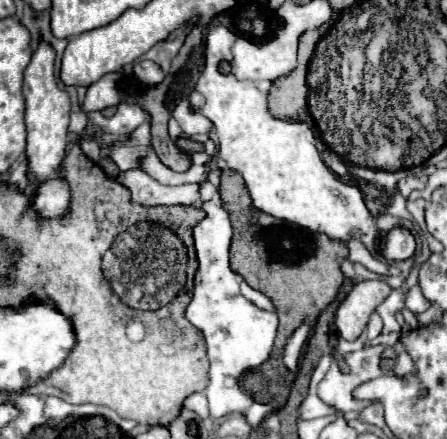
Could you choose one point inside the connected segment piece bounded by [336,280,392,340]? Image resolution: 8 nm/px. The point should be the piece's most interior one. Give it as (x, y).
(353, 314)

